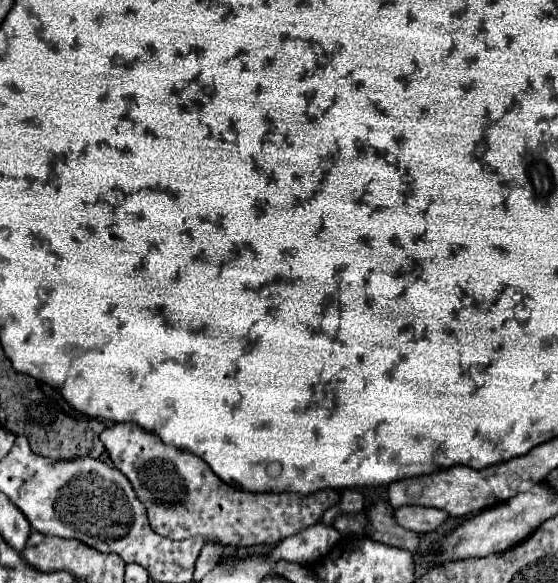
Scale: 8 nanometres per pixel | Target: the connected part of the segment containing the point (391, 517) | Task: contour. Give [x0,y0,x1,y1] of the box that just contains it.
[367,502,421,556]

